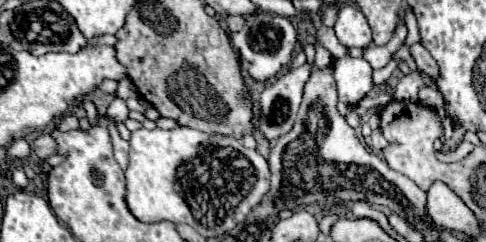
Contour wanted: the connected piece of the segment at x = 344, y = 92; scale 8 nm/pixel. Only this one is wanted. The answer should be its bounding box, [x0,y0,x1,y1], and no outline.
[332,58,372,106]

